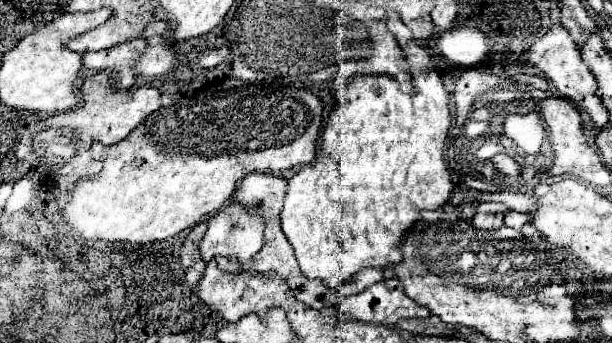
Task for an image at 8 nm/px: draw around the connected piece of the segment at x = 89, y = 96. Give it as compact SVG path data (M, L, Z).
M100 71L88 79L84 79L82 83L82 95L84 101L80 103L80 107L68 111L66 115L60 113L56 117L52 117L52 121L62 121L68 123L70 129L78 129L80 131L80 139L86 143L86 147L90 147L94 143L94 139L104 145L114 145L120 143L122 139L126 139L126 135L130 135L130 131L134 131L134 127L138 127L142 121L146 121L148 115L152 115L154 111L160 109L162 105L162 93L156 87L138 87L132 91L120 91L112 85L112 73L110 71Z

